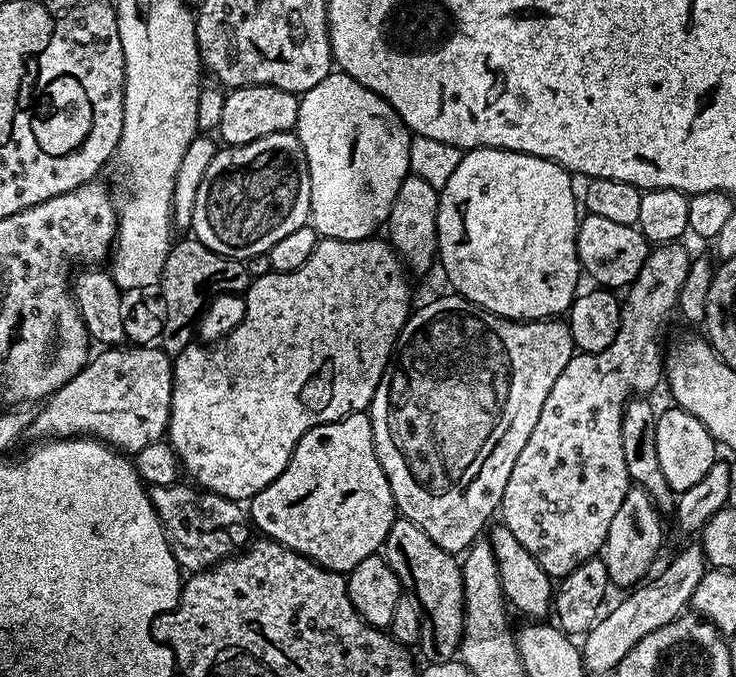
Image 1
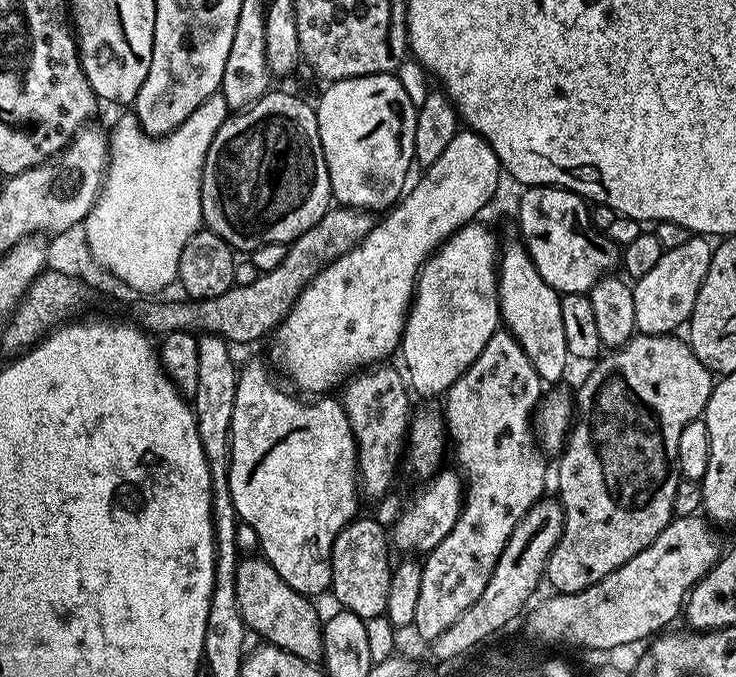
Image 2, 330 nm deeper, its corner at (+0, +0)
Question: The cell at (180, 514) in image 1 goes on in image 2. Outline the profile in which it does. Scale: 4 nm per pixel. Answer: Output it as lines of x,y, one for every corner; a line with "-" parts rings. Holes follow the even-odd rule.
248,554
239,561
236,574
237,602
241,618
254,633
264,636
275,648
284,648
298,658
319,661
324,654
324,633
321,617
316,617
316,608
309,597
298,594
270,566
270,562
256,554

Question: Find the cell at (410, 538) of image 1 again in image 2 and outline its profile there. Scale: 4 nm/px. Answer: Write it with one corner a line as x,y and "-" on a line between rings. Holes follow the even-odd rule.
357,518
346,525
339,534
332,547
332,586
331,595
336,595
336,600
341,609
353,612
362,617
366,622
375,616
386,613
386,598
390,598
390,578
394,567
394,560
388,557
390,553
390,532
383,528
376,520
363,520

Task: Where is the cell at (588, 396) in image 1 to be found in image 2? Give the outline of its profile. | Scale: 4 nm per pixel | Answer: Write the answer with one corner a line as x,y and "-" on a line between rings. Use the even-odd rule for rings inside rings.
700,234
689,235
682,246
661,251
658,262
654,262
652,269
631,285
637,333
667,336
675,333
679,324
680,327
687,325
694,310
698,290
708,273
713,251
713,241

